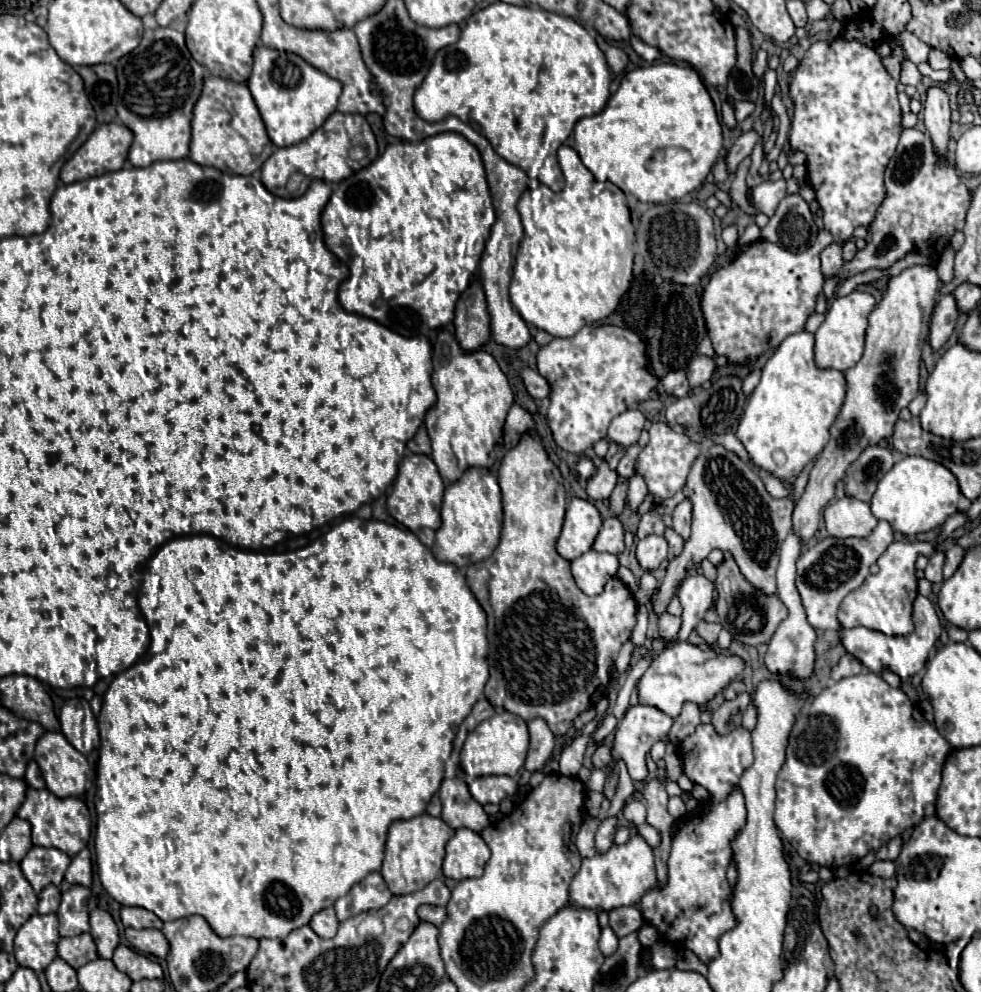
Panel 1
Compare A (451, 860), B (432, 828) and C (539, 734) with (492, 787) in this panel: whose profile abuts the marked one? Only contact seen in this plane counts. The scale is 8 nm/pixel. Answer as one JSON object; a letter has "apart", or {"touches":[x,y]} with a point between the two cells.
{"A":"apart","B":"apart","C":"apart"}

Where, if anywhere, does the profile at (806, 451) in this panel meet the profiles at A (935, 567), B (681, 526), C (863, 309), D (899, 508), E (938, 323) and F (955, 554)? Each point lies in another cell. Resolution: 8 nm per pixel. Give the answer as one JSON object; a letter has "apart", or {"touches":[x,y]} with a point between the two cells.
{"A":"apart","B":"apart","C":{"touches":[815,360]},"D":"apart","E":"apart","F":"apart"}

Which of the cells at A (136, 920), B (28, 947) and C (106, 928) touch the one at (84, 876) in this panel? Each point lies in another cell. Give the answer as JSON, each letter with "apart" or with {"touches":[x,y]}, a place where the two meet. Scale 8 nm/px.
{"A":"apart","B":"apart","C":"apart"}

